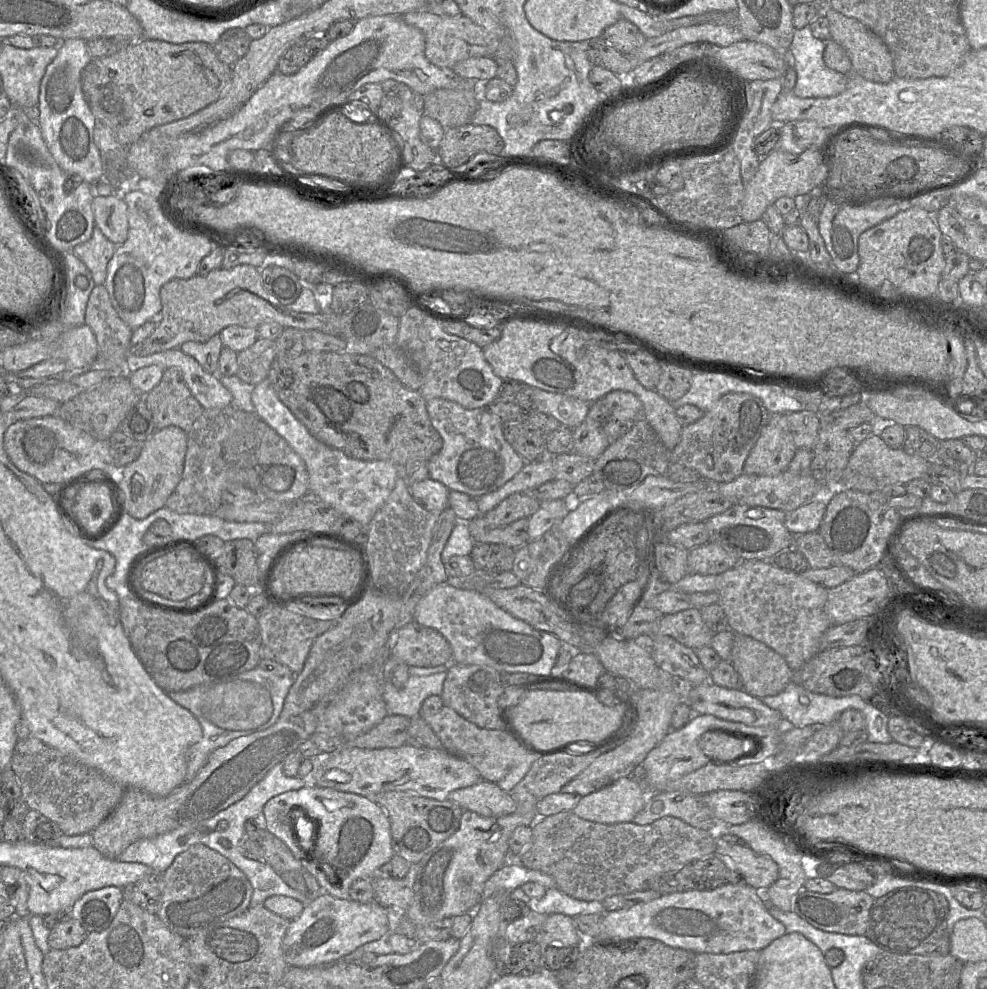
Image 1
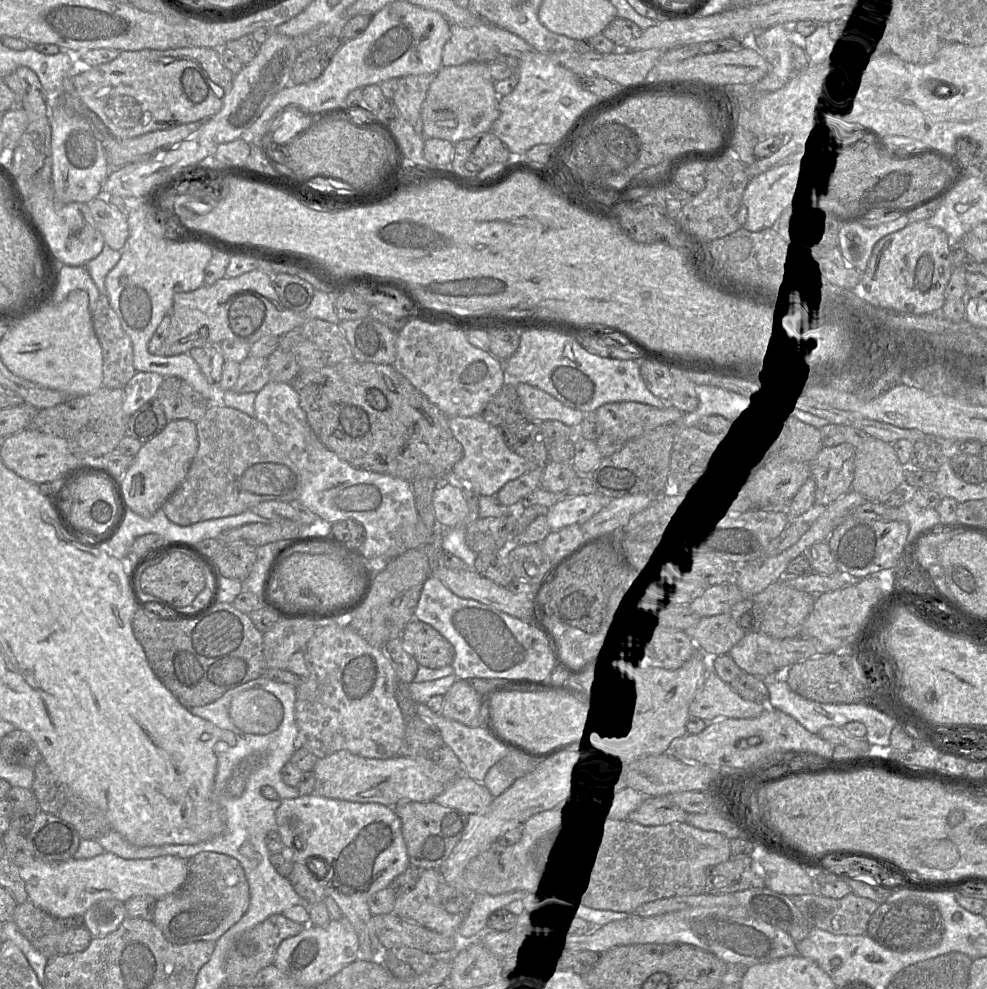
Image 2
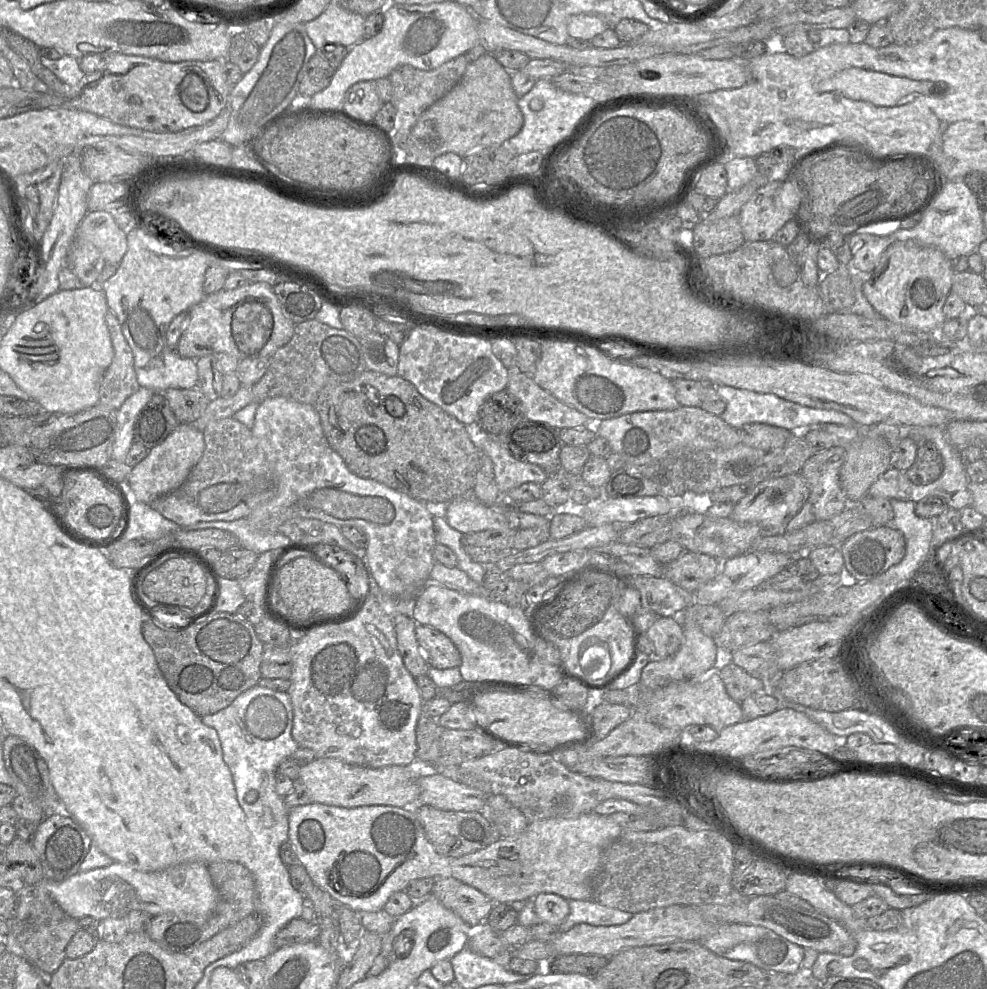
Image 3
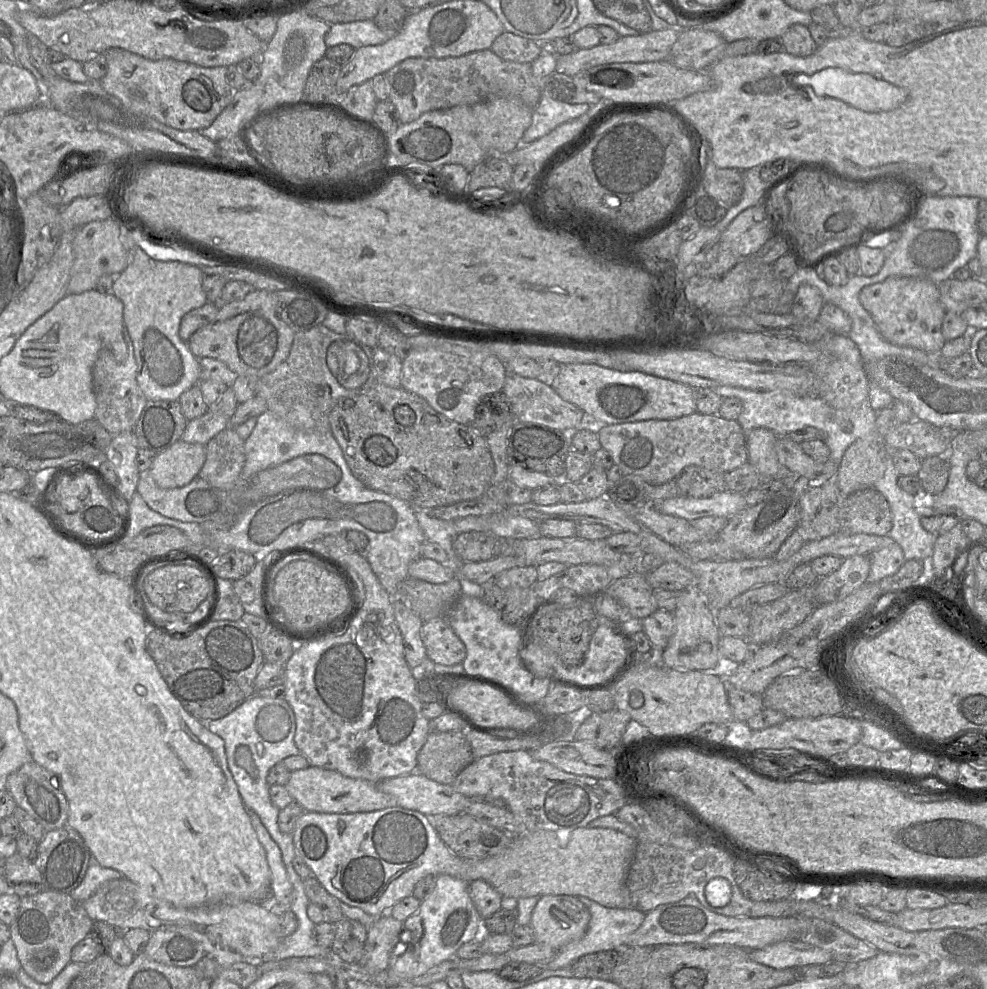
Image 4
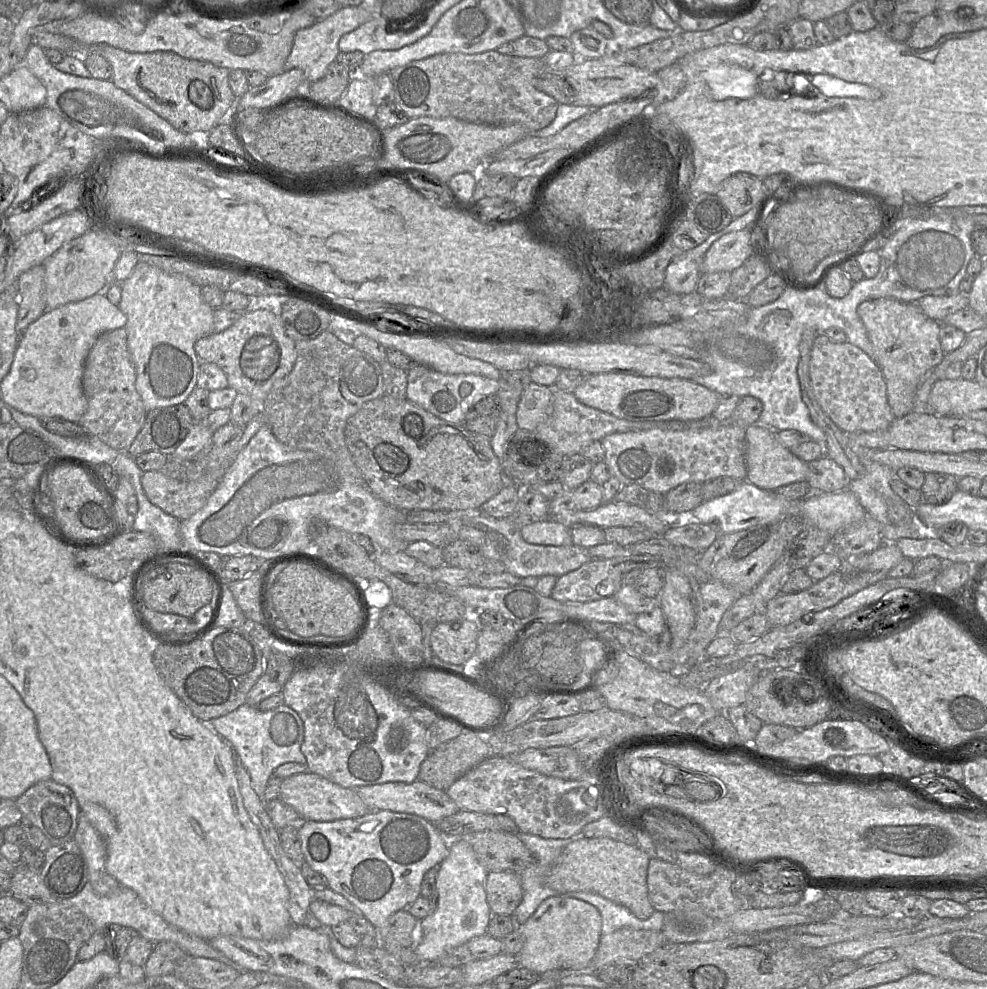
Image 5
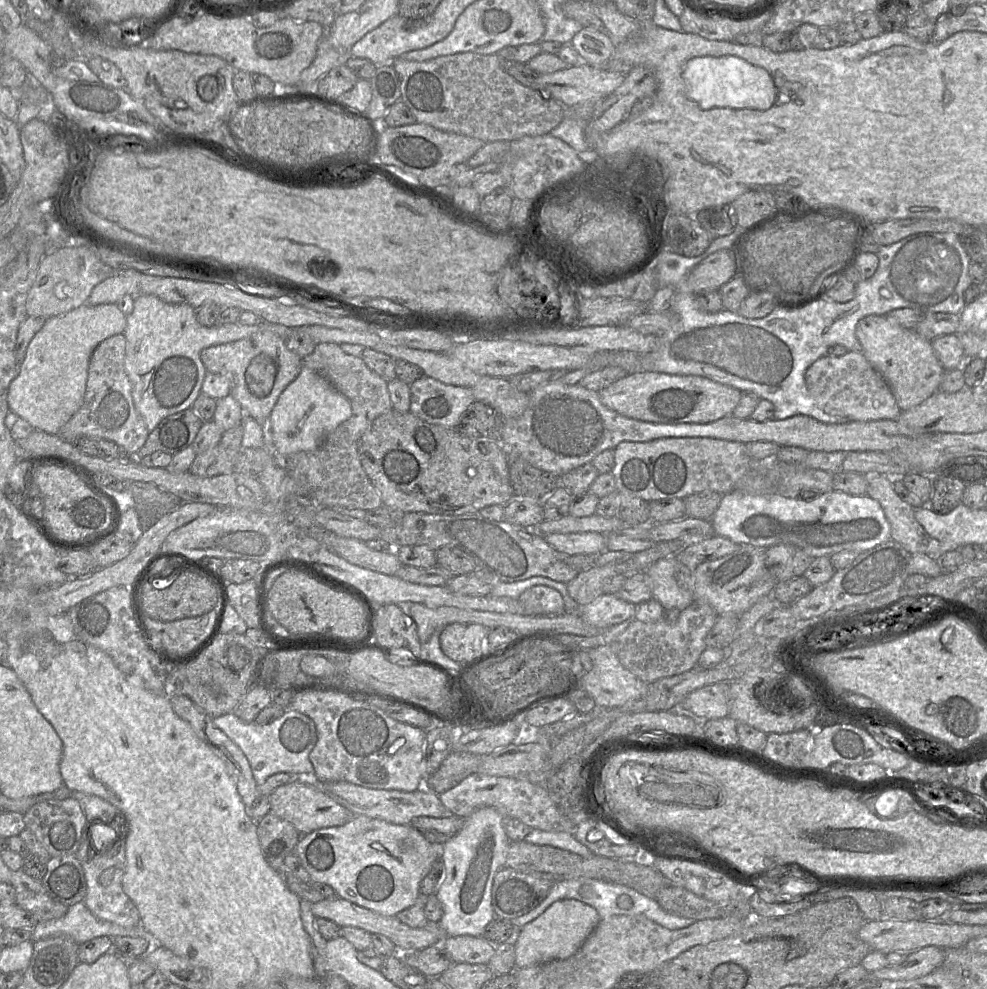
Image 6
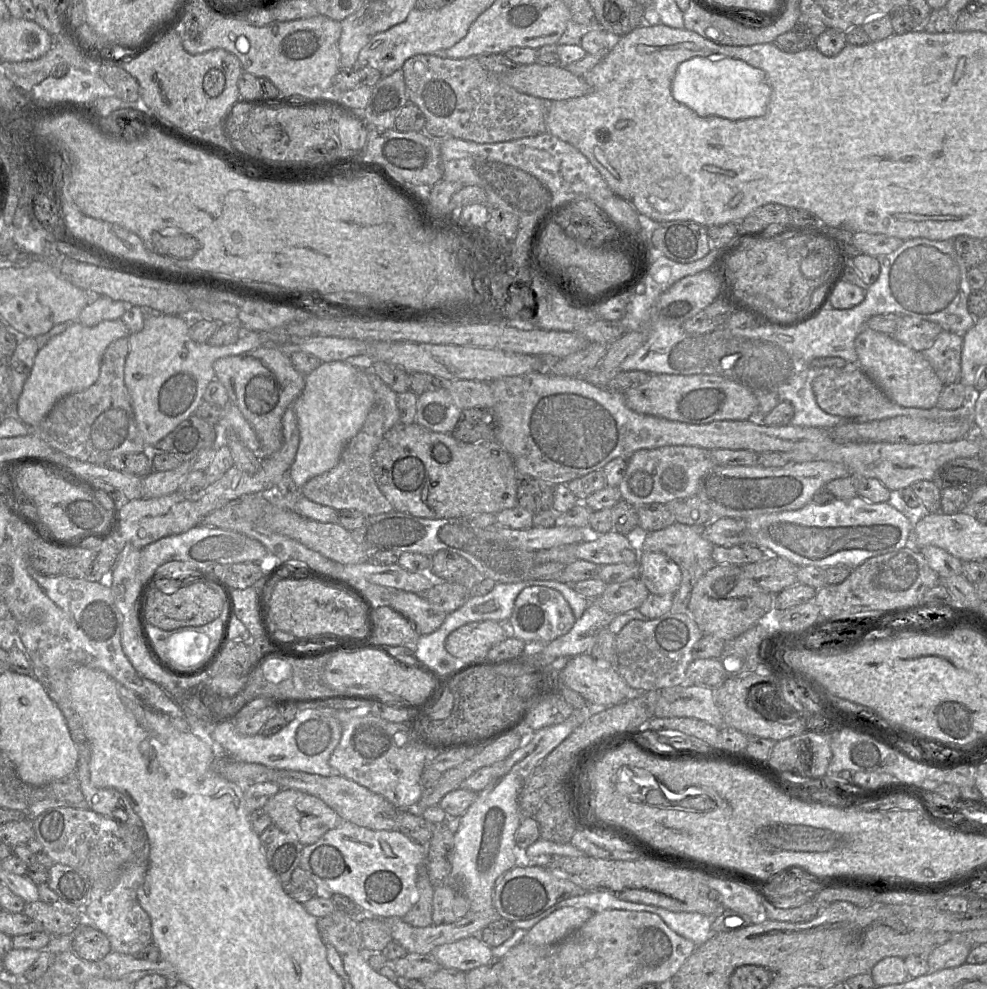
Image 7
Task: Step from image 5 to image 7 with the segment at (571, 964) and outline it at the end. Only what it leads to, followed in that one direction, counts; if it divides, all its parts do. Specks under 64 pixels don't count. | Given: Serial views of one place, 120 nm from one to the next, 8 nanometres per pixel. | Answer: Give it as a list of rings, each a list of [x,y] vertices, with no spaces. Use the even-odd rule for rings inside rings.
[[[563,907],[540,920],[530,928],[523,942],[550,945],[562,941],[580,928],[594,912],[585,907]]]

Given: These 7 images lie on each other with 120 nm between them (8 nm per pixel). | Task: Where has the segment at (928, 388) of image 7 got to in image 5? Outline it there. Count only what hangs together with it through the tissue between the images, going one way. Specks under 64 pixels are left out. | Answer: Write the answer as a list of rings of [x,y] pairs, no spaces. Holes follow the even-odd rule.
[[[894,298],[863,301],[857,311],[873,345],[875,362],[886,381],[888,404],[895,418],[901,418],[913,411],[919,385],[944,358],[939,338],[942,324],[927,317],[916,303]]]

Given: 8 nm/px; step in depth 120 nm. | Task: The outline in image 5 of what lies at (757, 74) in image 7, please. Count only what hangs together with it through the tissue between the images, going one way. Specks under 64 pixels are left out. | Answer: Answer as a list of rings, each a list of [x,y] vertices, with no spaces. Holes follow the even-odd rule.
[[[720,64],[703,70],[709,96],[715,100],[730,97],[748,99],[757,94],[757,75],[738,65]]]

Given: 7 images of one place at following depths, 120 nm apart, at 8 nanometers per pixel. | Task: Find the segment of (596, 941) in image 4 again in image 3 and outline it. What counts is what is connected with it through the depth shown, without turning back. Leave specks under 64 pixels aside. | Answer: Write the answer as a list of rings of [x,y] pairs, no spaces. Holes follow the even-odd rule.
[[[568,900],[570,912],[558,926],[565,933],[578,924],[615,926],[629,921],[634,914],[603,906],[593,900]]]

